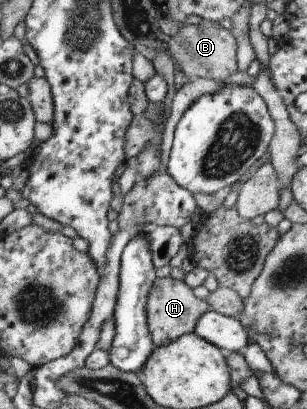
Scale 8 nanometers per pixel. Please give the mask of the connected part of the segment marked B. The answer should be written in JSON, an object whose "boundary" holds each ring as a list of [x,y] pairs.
{"boundary":[[[201,20],[197,25],[184,25],[168,39],[167,50],[172,62],[178,64],[189,78],[207,78],[211,80],[225,80],[237,68],[237,42],[230,31],[221,27],[218,22]]]}

